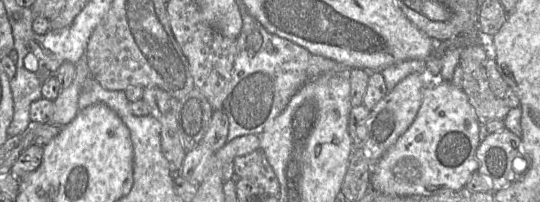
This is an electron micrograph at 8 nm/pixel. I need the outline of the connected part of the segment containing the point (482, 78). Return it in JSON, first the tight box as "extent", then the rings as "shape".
{"extent":[450,63,510,125],"shape":[[[458,63],[450,82],[467,95],[480,125],[494,119],[504,120],[510,111],[505,100],[493,94],[485,66],[465,73]]]}

